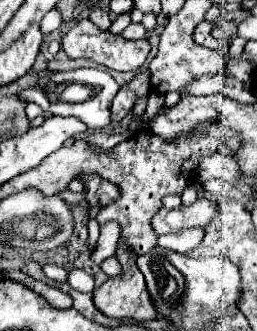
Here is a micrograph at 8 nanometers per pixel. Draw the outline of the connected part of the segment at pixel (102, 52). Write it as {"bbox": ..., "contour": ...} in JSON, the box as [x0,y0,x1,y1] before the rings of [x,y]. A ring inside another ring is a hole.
{"bbox":[62,19,150,71],"contour":[[[80,19],[64,37],[62,37],[62,47],[68,53],[70,59],[90,59],[94,63],[106,65],[108,69],[116,71],[138,71],[150,53],[150,43],[148,39],[124,39],[122,35],[112,35],[108,31],[100,31],[90,19]]]}

